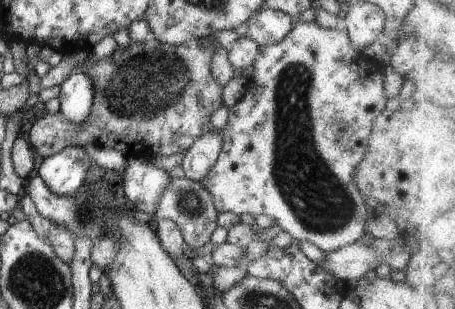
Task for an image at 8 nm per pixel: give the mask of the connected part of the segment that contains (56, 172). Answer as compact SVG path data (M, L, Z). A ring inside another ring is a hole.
M68 146L43 159L37 174L51 193L71 197L85 183L92 158L80 146Z

